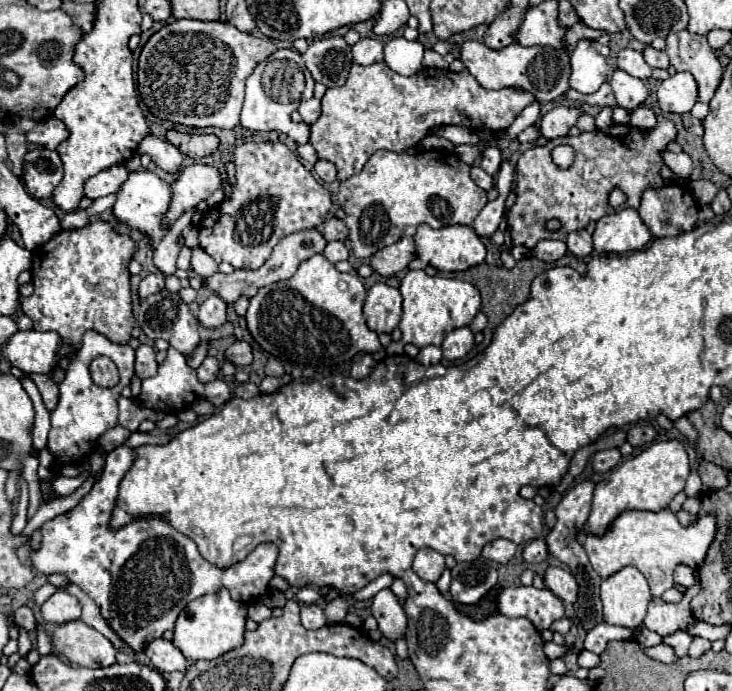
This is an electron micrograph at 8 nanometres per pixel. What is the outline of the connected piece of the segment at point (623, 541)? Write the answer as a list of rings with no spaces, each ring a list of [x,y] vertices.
[[[622,511],[614,523],[602,535],[586,533],[582,547],[586,549],[594,571],[606,579],[626,565],[638,567],[650,583],[652,595],[662,597],[666,589],[672,587],[672,573],[678,563],[698,567],[714,539],[716,523],[712,515],[694,519],[690,527],[682,527],[674,513],[662,511]]]

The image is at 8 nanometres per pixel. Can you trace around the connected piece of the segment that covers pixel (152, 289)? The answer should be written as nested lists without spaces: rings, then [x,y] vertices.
[[[156,271],[156,273],[148,273],[142,277],[138,293],[140,293],[140,299],[146,299],[148,295],[158,293],[162,289],[164,289],[164,275],[160,271]]]

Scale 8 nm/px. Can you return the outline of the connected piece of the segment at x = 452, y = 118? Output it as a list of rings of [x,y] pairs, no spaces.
[[[384,61],[368,65],[368,67],[352,65],[348,79],[342,87],[326,89],[322,97],[322,115],[312,125],[310,145],[316,149],[320,159],[326,159],[336,165],[338,179],[344,181],[360,173],[366,161],[376,151],[386,149],[386,151],[402,153],[404,149],[418,145],[434,127],[458,125],[464,129],[474,129],[474,133],[480,133],[480,131],[490,131],[494,135],[502,133],[514,123],[514,119],[530,103],[534,103],[534,95],[522,89],[512,89],[512,87],[498,89],[498,91],[484,89],[476,79],[472,79],[468,69],[462,69],[460,73],[452,73],[448,69],[422,69],[410,77],[402,77],[394,73],[390,67],[386,67]]]

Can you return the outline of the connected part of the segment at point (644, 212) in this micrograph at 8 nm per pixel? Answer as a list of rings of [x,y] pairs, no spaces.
[[[676,183],[646,191],[638,209],[652,237],[676,237],[692,231],[698,221],[698,203],[692,193]]]

